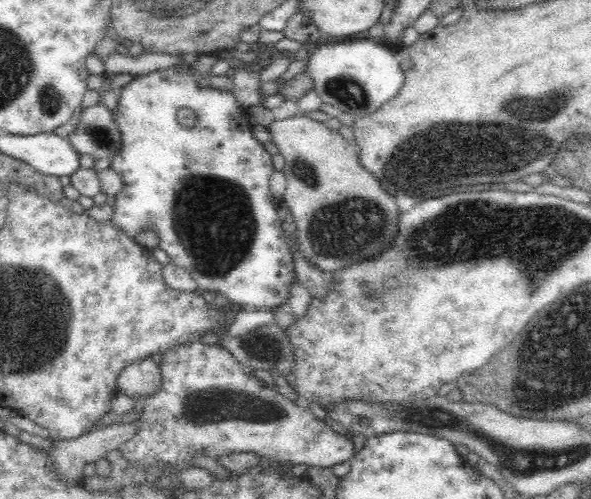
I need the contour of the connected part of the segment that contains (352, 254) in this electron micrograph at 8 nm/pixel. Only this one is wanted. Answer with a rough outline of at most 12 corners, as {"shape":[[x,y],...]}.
{"shape":[[308,114],[267,131],[309,261],[389,251],[399,207],[360,150]]}

